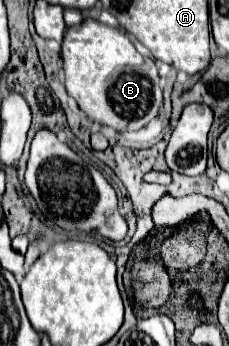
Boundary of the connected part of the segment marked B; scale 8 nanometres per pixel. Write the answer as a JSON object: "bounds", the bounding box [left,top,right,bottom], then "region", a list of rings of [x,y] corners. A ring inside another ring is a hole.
{"bounds":[62,18,162,132],"region":[[[94,18],[70,26],[62,40],[62,62],[66,72],[66,90],[90,120],[120,132],[140,130],[158,116],[162,106],[158,68],[152,58],[136,52],[122,30],[106,26]]]}

